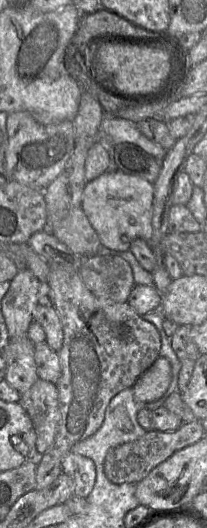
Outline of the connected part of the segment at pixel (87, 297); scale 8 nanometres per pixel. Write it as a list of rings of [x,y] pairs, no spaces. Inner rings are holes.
[[[45,228],[34,233],[28,243],[49,265],[48,283],[63,329],[63,343],[59,351],[61,376],[56,383],[59,392],[60,423],[52,447],[37,457],[35,489],[42,490],[62,473],[62,462],[73,446],[100,428],[110,400],[124,389],[132,388],[141,375],[160,357],[162,342],[157,328],[144,320],[127,302],[117,303],[102,299],[90,291],[79,274],[83,257],[74,255],[50,230]]]

